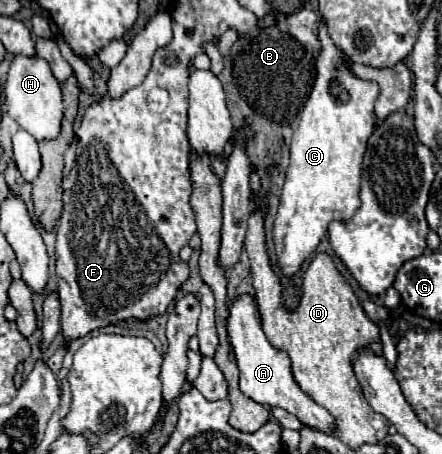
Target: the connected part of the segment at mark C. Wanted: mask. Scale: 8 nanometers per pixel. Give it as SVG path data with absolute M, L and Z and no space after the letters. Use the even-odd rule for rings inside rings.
M320 17L318 21L318 41L320 51L316 55L316 79L314 87L308 95L308 101L304 103L300 125L292 135L290 143L290 165L286 171L286 183L280 197L278 215L274 221L274 243L276 243L276 255L282 265L282 271L286 277L292 277L302 261L314 253L316 245L320 243L322 235L326 233L330 221L340 219L352 219L354 213L360 207L360 173L362 173L362 157L366 151L368 137L374 131L374 103L378 99L378 83L364 81L356 77L350 67L346 67L348 59L346 55L334 45L332 37L328 35L328 25Z

